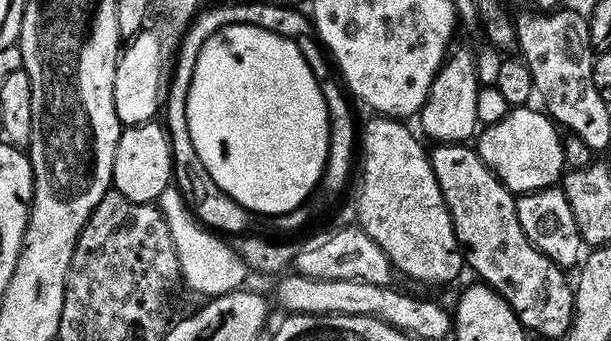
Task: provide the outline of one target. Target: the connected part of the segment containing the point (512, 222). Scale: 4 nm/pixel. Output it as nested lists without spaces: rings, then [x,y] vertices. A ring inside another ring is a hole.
[[[436,144],[431,147],[430,157],[434,180],[438,180],[438,189],[450,212],[454,232],[457,236],[476,234],[476,274],[480,277],[477,279],[498,291],[515,314],[544,314],[547,310],[570,312],[574,308],[573,283],[564,275],[567,273],[558,264],[554,264],[550,256],[538,252],[538,248],[530,244],[526,232],[522,232],[516,211],[517,195],[506,189],[503,180],[482,161],[471,145]]]

